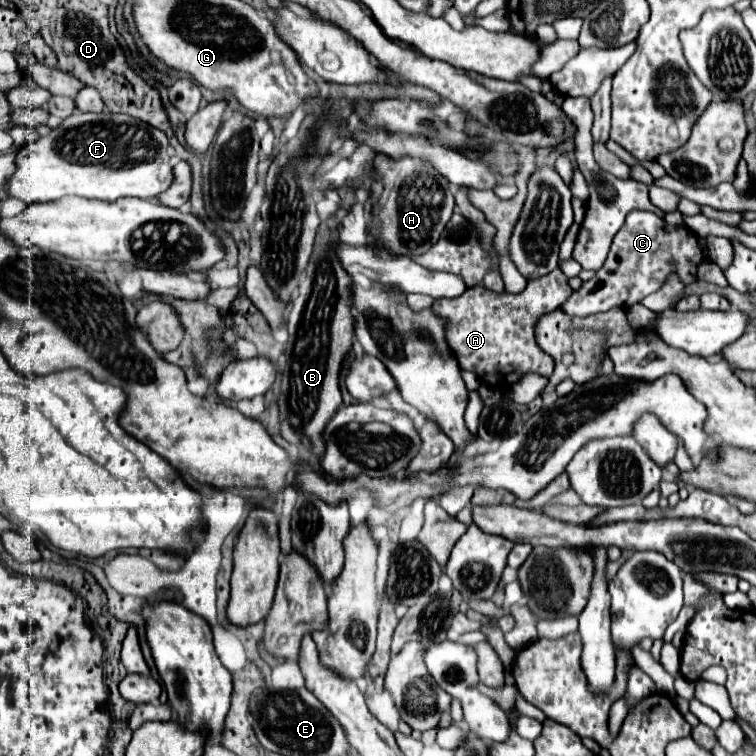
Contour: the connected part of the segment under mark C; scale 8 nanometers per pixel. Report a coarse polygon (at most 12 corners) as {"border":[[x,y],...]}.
{"border":[[633,210],[603,268],[559,308],[629,308],[697,280],[707,238]]}

